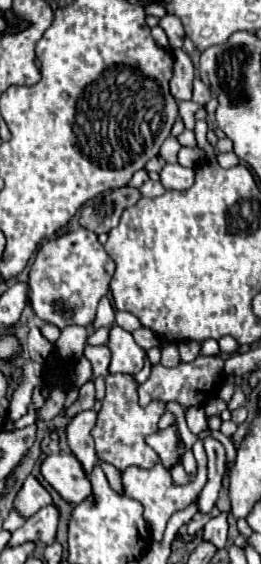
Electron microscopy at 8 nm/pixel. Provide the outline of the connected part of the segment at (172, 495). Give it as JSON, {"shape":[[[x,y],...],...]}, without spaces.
{"shape":[[[202,447],[202,455],[200,455],[198,461],[200,461],[198,475],[196,475],[196,479],[192,479],[186,485],[174,485],[172,483],[172,477],[170,477],[170,471],[166,471],[162,465],[154,465],[148,471],[146,469],[140,469],[140,467],[128,467],[122,473],[124,493],[126,493],[126,497],[132,497],[132,499],[136,499],[136,501],[140,501],[144,505],[144,519],[148,523],[148,529],[150,529],[150,535],[152,535],[154,541],[160,541],[162,539],[168,519],[176,511],[184,511],[200,495],[200,491],[202,491],[202,487],[206,483],[206,453],[204,453],[204,447]]]}

